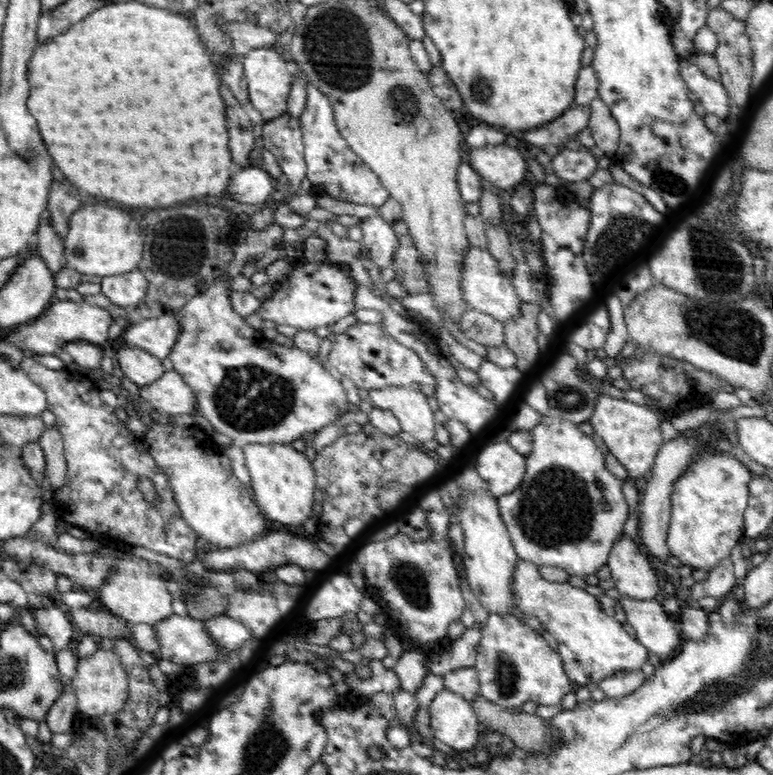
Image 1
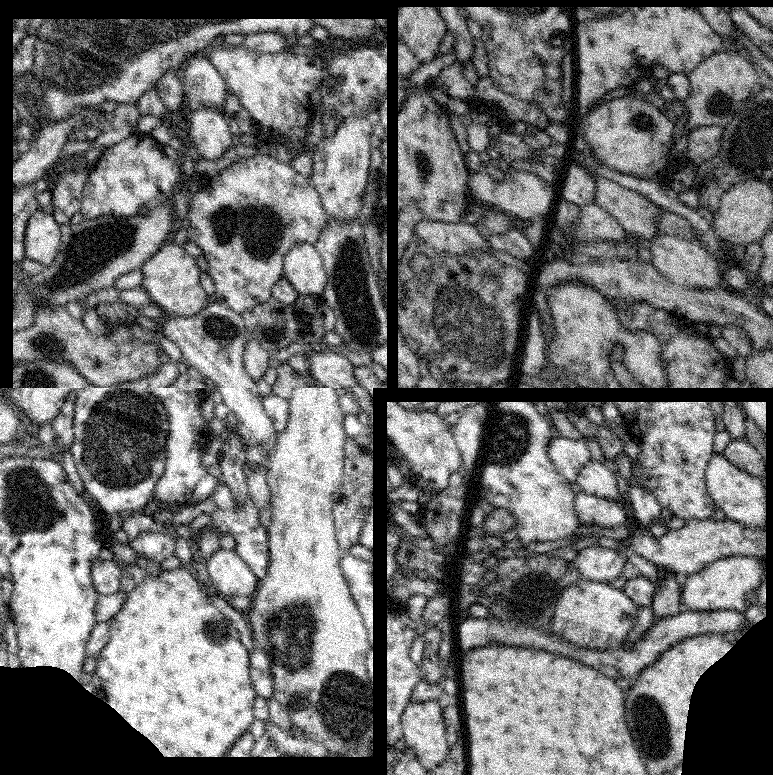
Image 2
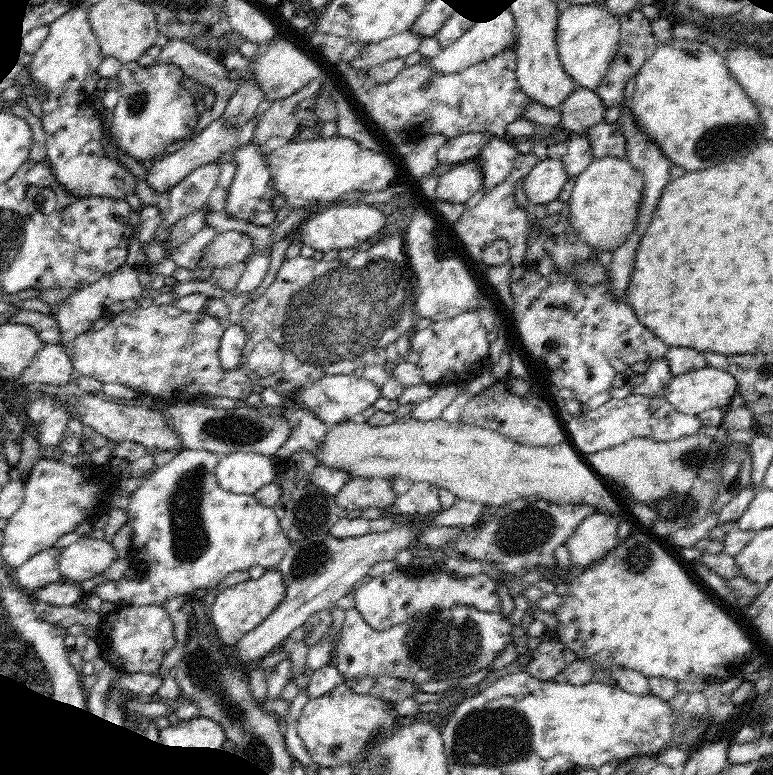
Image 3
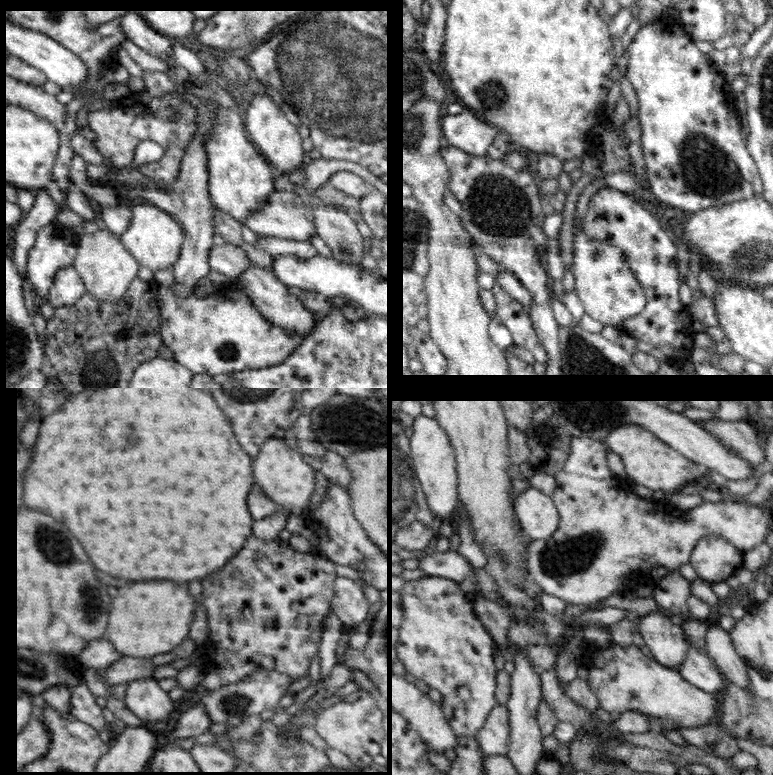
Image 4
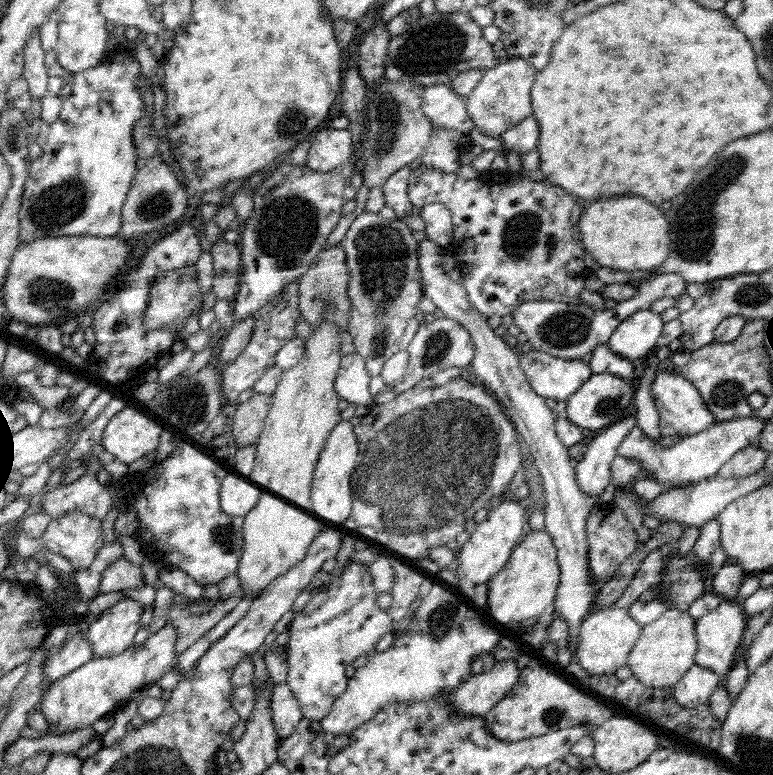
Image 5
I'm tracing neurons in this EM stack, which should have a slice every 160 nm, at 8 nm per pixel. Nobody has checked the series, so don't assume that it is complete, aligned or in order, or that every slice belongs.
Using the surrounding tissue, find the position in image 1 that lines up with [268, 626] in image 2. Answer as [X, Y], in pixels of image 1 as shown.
[437, 119]

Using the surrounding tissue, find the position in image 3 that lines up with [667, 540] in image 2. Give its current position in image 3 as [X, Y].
[540, 112]

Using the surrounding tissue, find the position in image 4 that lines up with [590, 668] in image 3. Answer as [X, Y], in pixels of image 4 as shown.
[607, 93]

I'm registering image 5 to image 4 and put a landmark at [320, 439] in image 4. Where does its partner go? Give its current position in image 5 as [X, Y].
[466, 60]

